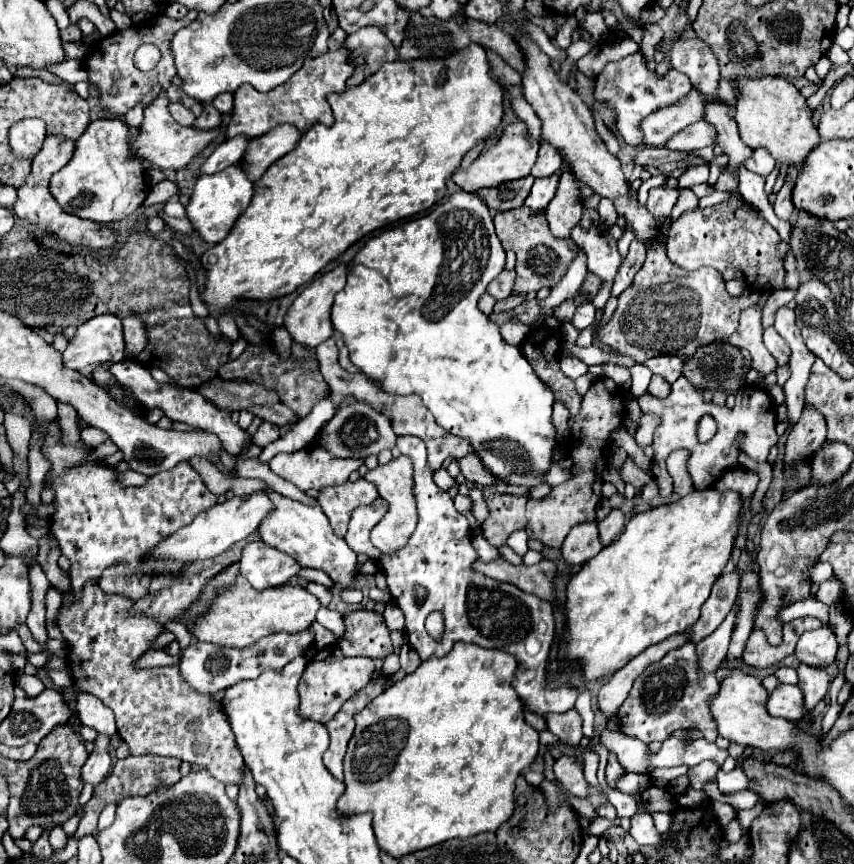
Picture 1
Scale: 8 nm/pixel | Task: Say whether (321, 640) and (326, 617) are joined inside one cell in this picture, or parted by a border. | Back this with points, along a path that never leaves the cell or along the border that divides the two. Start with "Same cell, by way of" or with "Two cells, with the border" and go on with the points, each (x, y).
Two cells, with the border (319, 624), (321, 624), (321, 626), (324, 626), (325, 628), (328, 628), (328, 630), (330, 630), (334, 634), (337, 644)

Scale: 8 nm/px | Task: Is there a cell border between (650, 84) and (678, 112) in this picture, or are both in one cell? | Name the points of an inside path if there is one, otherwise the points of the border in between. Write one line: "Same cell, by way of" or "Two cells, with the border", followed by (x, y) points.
Two cells, with the border (643, 146), (644, 134), (639, 125), (646, 119), (646, 116), (658, 111), (660, 108), (669, 107), (670, 104), (685, 96), (693, 85)

